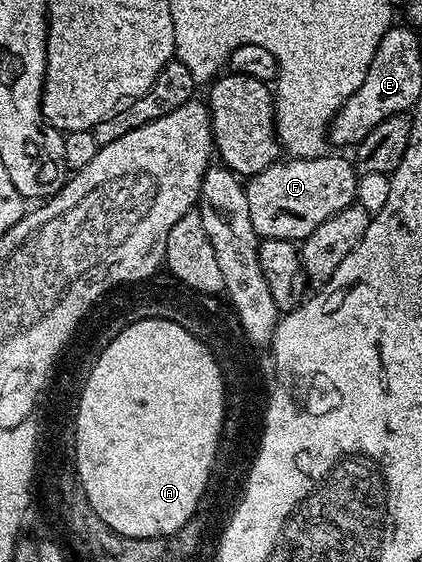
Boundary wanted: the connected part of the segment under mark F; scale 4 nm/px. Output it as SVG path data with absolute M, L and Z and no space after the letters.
M332 152L319 158L290 157L272 162L244 183L251 224L262 239L282 238L291 243L304 240L323 220L358 201L357 178L356 165Z

